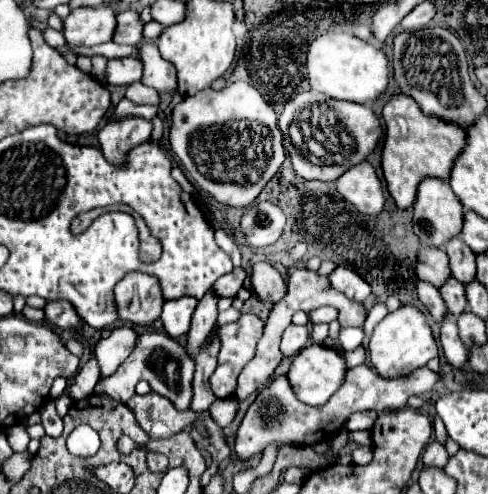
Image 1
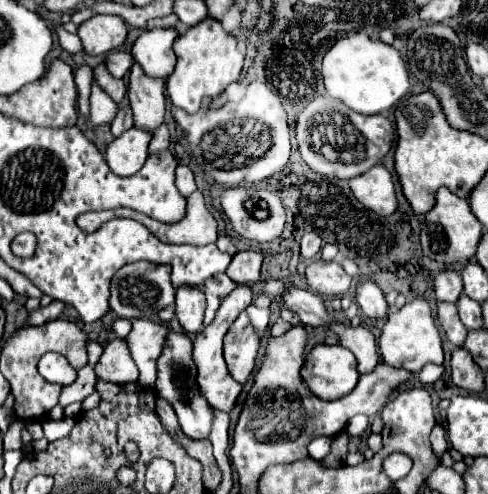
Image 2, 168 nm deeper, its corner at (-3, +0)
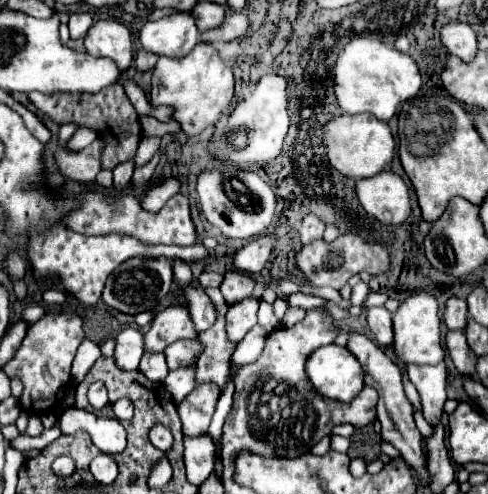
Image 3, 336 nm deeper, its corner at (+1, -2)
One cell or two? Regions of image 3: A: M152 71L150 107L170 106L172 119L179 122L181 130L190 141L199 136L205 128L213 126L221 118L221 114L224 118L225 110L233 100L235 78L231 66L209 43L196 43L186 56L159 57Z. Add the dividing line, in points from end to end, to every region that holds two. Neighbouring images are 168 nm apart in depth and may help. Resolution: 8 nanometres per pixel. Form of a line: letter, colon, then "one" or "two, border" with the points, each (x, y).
A: one

